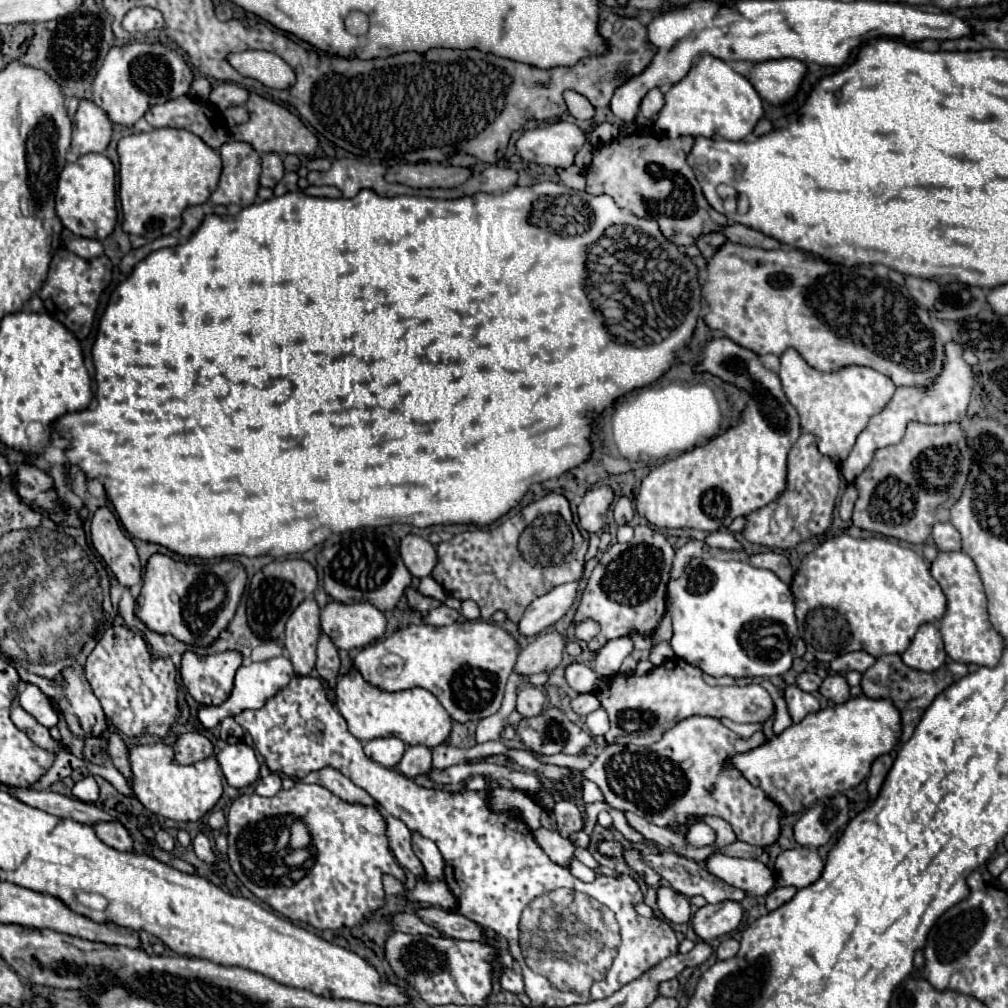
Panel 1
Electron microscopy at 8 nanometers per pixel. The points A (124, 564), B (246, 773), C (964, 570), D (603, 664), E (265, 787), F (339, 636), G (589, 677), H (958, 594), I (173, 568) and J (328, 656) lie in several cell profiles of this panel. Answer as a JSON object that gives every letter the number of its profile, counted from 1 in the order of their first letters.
{"A":1,"B":2,"C":3,"D":4,"E":5,"F":6,"G":7,"H":3,"I":8,"J":9}

